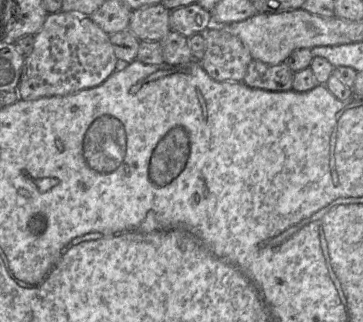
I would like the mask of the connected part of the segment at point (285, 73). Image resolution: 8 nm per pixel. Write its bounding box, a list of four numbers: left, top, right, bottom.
[242,59,293,92]

